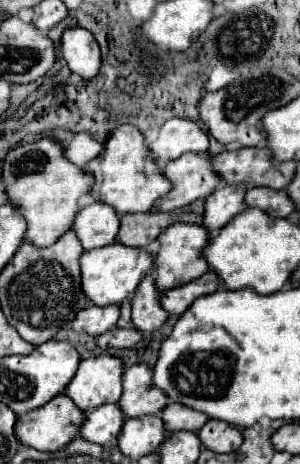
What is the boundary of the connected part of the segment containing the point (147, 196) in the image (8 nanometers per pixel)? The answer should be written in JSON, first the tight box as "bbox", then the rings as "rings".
{"bbox":[84,124,170,214],"rings":[[[124,124],[112,130],[108,140],[104,142],[104,150],[98,158],[90,160],[84,170],[94,176],[94,186],[90,190],[96,202],[104,202],[112,206],[118,214],[134,214],[134,212],[148,212],[152,204],[170,190],[170,182],[162,178],[158,164],[150,162],[150,154],[146,154],[144,136],[138,128]]]}

